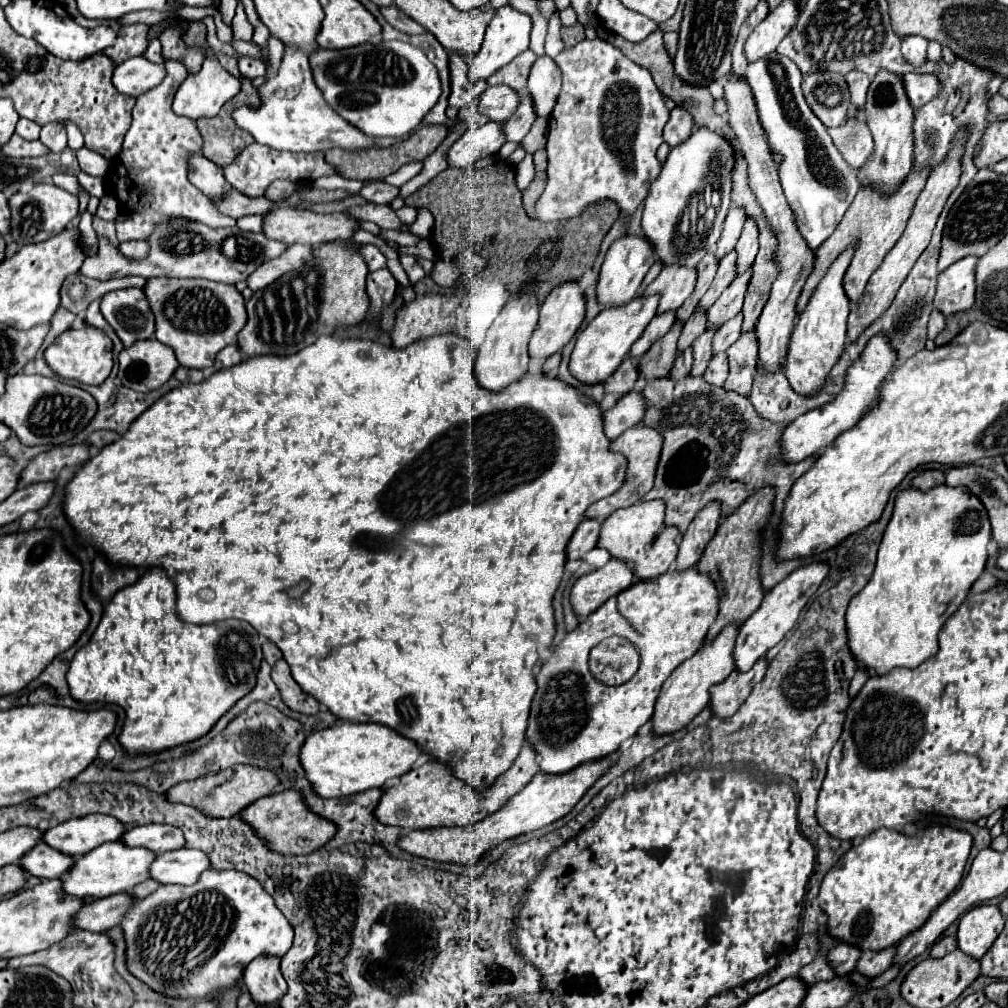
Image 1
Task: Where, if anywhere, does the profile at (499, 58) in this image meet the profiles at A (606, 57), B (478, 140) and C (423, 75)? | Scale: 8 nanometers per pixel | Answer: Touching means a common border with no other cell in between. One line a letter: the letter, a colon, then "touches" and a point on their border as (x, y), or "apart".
A: apart
B: apart
C: apart

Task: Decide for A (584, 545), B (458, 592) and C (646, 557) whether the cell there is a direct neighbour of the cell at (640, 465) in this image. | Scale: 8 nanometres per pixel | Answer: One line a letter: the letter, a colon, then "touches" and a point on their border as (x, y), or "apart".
A: touches (594, 517)
B: touches (620, 486)
C: touches (623, 507)

